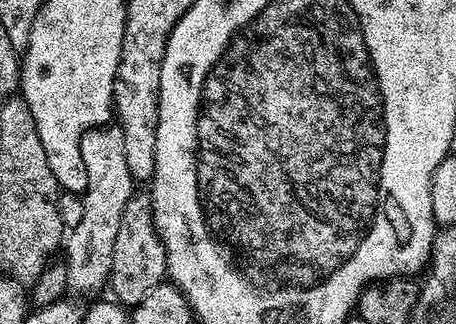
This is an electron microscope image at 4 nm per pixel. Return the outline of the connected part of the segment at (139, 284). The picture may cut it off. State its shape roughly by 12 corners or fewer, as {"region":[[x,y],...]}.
{"region":[[131,195],[113,244],[114,301],[134,308],[167,278],[151,196]]}

